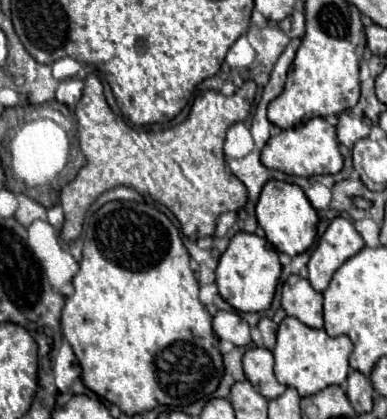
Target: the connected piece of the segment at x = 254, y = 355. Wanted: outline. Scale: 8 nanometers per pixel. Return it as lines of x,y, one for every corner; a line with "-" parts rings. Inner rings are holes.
264,347
248,349
244,353
242,365
244,365
244,373
246,373
248,381
266,399
274,399
274,397
282,395
282,391
286,391
286,387
280,385
274,375
274,357
268,349
264,349

